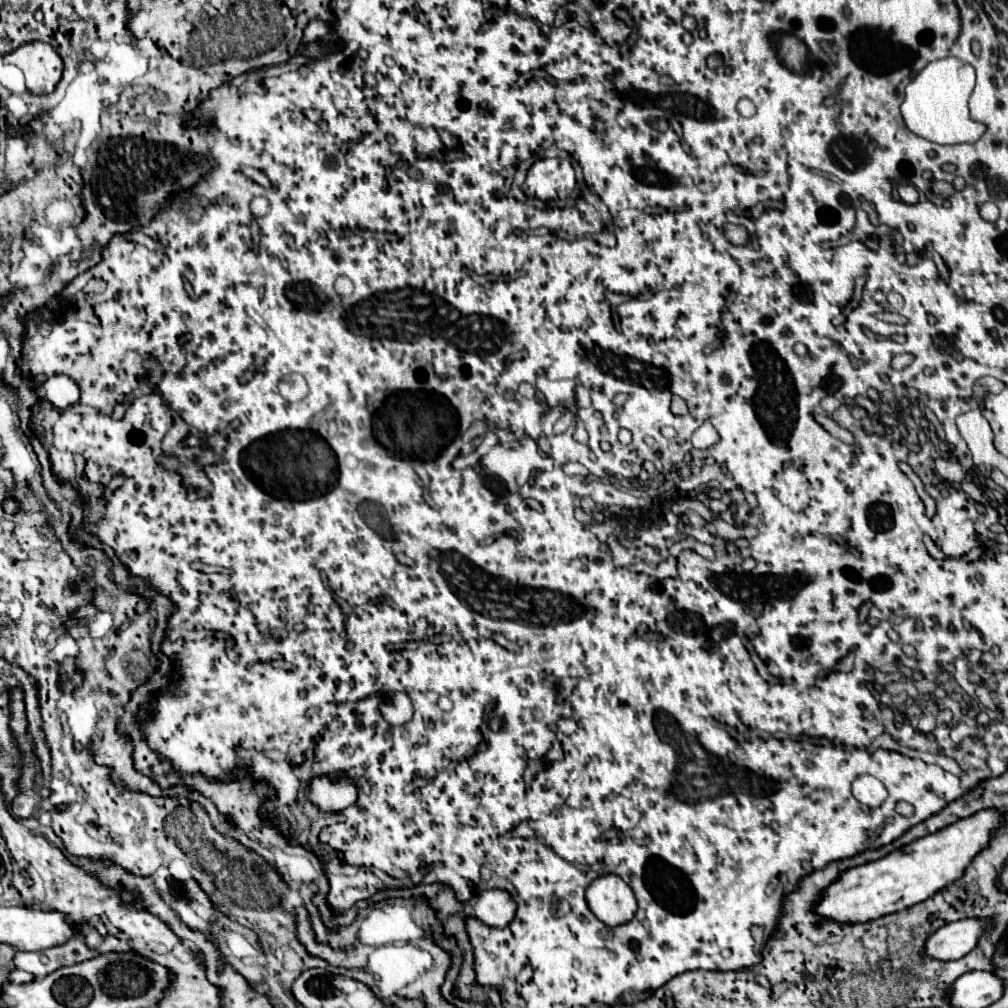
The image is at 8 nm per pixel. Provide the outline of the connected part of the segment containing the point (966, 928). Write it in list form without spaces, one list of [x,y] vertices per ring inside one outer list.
[[[972,917],[948,923],[930,935],[926,941],[926,953],[942,961],[962,959],[972,949],[976,949],[976,943],[986,935],[990,927],[990,921],[992,919],[988,917]]]

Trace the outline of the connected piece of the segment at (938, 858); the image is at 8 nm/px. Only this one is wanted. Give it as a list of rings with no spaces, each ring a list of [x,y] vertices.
[[[978,811],[932,835],[916,839],[878,861],[848,869],[826,889],[816,911],[826,919],[840,923],[864,923],[922,903],[964,875],[968,863],[988,847],[988,839],[992,839],[996,827],[1000,827],[1000,811]]]

